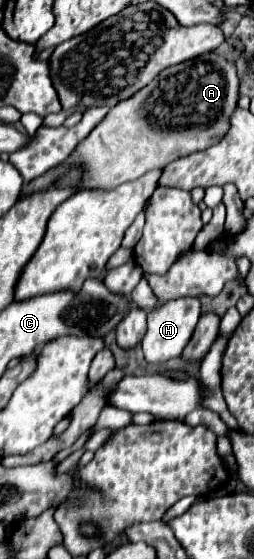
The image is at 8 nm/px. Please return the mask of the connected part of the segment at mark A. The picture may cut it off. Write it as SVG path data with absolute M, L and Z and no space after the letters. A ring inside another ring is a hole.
M206 53L198 59L168 67L152 83L136 91L130 99L116 103L110 113L90 131L90 135L76 145L66 163L60 163L52 167L52 171L26 183L22 195L50 189L72 169L80 171L78 189L104 191L116 189L122 183L136 181L152 169L164 169L174 159L216 145L230 127L228 119L236 109L236 99L236 67L216 53ZM148 97L154 99L154 103L150 103L150 117L144 109ZM166 119L170 119L168 125Z

